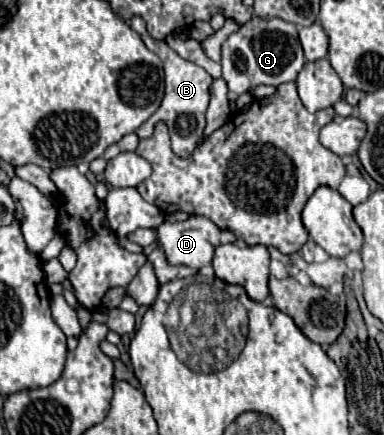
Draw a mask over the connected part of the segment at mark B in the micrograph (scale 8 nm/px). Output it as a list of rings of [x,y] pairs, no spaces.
[[[133,17],[131,19],[131,29],[141,35],[141,39],[145,41],[145,45],[153,53],[159,55],[159,59],[163,61],[163,67],[165,67],[165,95],[163,95],[163,101],[161,101],[159,109],[135,133],[141,139],[151,137],[155,123],[157,121],[165,121],[167,127],[169,127],[173,153],[177,157],[189,157],[195,151],[195,147],[197,147],[197,143],[199,143],[199,139],[201,139],[201,135],[205,131],[205,109],[209,105],[209,87],[211,87],[211,81],[213,79],[211,79],[211,75],[203,67],[199,67],[199,65],[195,65],[191,61],[181,59],[165,41],[155,41],[147,33],[145,21],[141,17]]]

